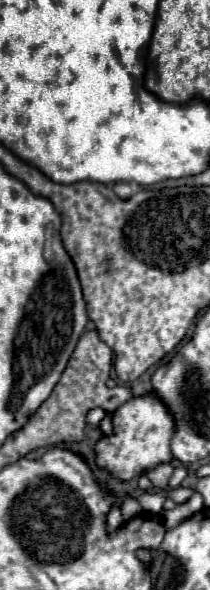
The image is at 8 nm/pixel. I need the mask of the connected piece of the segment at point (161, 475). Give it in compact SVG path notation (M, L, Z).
M166 463L166 465L160 465L160 467L152 469L152 471L148 471L148 479L152 481L152 485L156 489L166 489L172 473L174 473L174 467L170 463Z

